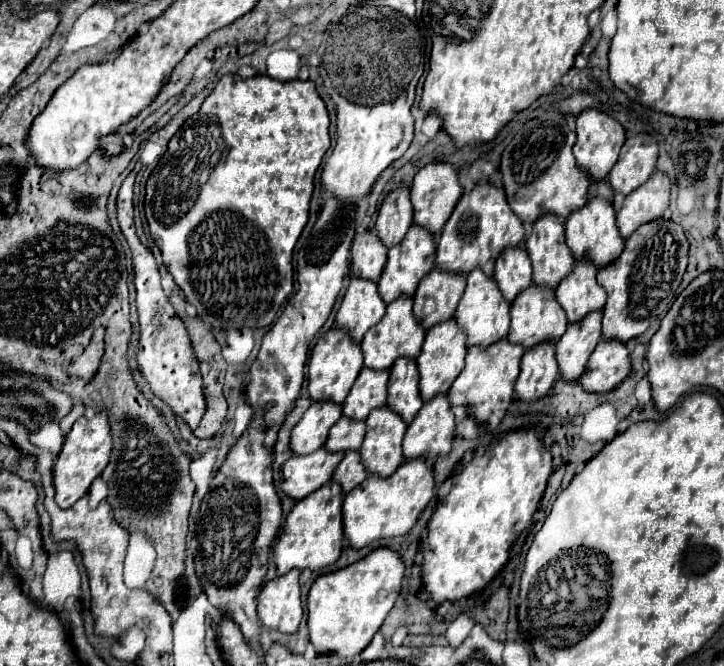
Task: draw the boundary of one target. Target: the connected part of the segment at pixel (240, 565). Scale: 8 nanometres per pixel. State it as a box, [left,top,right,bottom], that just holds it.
[195,408,281,646]

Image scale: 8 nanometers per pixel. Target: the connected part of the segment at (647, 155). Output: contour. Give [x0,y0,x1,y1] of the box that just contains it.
[609,134,657,194]

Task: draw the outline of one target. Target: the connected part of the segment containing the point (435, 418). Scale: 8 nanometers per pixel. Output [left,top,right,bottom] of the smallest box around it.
[403,396,453,460]

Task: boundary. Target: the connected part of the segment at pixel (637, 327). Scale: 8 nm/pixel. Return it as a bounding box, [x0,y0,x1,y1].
[597,218,689,344]

